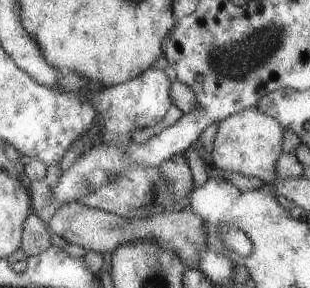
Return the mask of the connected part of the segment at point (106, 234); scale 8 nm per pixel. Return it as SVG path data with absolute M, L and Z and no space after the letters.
M67 202L63 204L47 221L47 229L50 233L59 235L65 243L77 245L86 251L95 251L100 255L112 254L119 245L123 243L133 243L133 241L147 241L157 245L163 251L173 253L179 257L185 265L185 269L197 268L197 253L207 247L207 235L205 235L205 225L203 221L195 215L189 213L186 208L163 211L147 219L134 219L119 217L118 215L85 207L77 202Z

